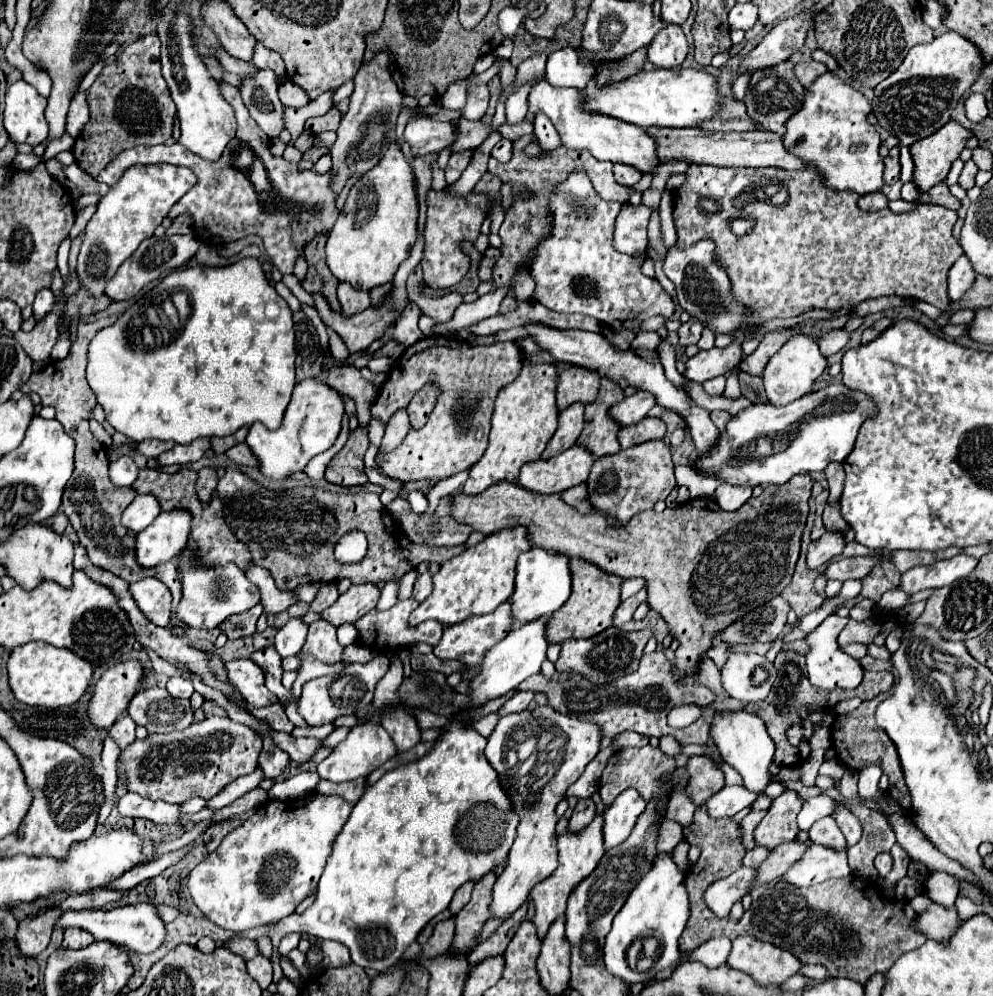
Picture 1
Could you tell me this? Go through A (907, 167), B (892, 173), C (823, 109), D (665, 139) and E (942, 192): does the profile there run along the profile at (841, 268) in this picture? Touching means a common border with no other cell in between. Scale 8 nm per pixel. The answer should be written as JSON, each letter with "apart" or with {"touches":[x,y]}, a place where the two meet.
{"A":"apart","B":"apart","C":{"touches":[828,186]},"D":{"touches":[748,167]},"E":{"touches":[940,205]}}

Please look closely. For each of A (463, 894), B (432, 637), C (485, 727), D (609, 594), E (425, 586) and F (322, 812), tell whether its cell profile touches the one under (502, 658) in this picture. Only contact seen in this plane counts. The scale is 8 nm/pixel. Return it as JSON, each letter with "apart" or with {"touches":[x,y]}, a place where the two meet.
{"A":{"touches":[456,890]},"B":"apart","C":{"touches":[476,731]},"D":{"touches":[545,631]},"E":"apart","F":{"touches":[332,848]}}

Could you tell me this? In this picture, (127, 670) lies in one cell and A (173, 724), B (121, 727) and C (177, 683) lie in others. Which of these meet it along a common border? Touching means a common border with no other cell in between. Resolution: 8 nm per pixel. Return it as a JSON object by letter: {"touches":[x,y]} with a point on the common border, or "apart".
{"A":{"touches":[130,700]},"B":{"touches":[116,720]},"C":"apart"}

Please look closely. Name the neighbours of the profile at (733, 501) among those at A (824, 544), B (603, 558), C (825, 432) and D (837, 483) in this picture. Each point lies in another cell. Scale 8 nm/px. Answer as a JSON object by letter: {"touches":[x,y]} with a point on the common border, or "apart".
{"A":"apart","B":{"touches":[728,510]},"C":{"touches":[744,486]},"D":"apart"}

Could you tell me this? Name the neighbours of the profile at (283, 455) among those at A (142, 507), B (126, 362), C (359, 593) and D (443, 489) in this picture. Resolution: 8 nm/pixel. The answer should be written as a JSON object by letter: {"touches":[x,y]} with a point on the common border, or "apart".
{"A":"apart","B":{"touches":[283,414]},"C":"apart","D":"apart"}

